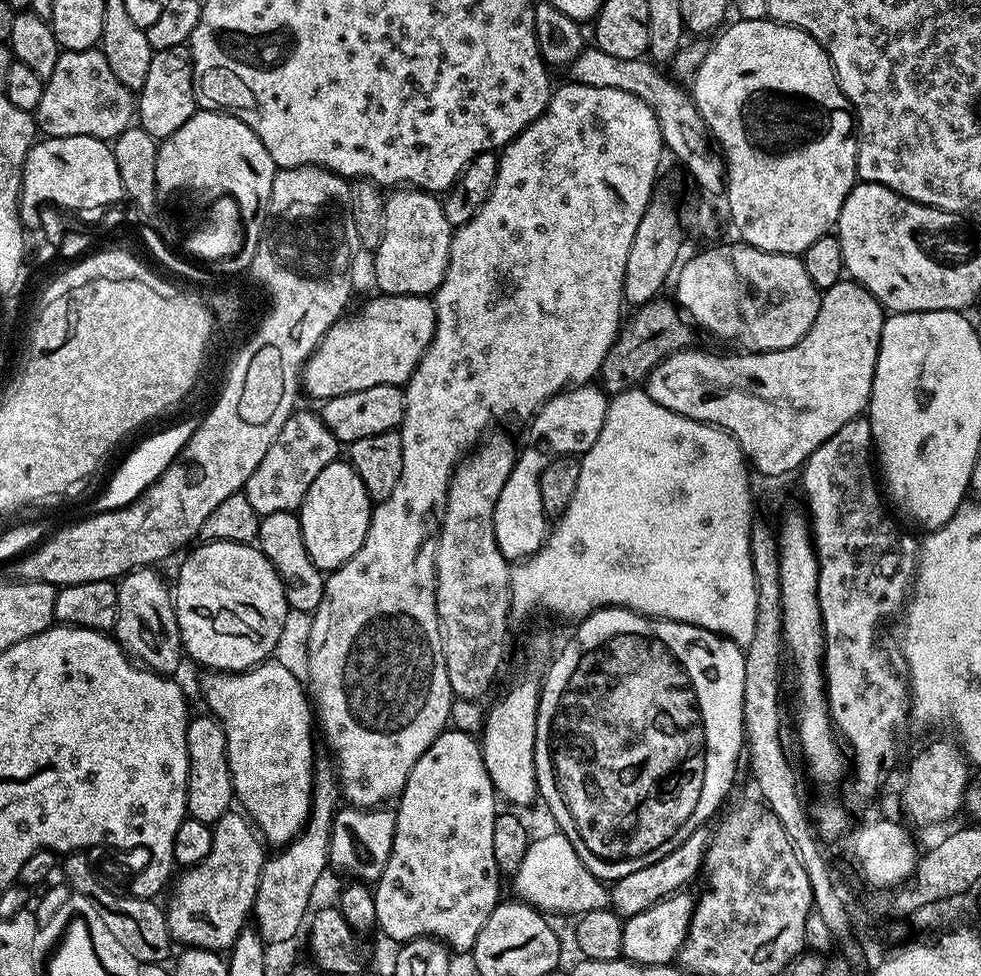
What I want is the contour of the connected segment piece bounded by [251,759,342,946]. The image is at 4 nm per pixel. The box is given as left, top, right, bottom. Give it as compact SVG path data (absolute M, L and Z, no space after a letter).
M317 759L312 770L312 805L303 830L290 843L281 847L277 856L269 855L265 859L262 874L258 878L256 902L252 906L251 915L254 917L254 927L259 932L260 939L268 946L284 944L295 938L304 915L305 920L309 915L308 903L312 900L312 891L315 890L324 868L329 867L332 819L341 807L342 797L335 767L325 760Z

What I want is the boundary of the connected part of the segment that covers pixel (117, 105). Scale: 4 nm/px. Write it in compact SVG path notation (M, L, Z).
M94 47L86 50L61 51L53 73L44 82L42 102L38 102L34 119L37 129L45 137L89 136L111 142L115 140L118 134L122 134L122 130L130 127L137 108L138 104L134 99L133 92L126 86L122 86L122 82L118 82L118 77L114 74L114 70L110 70L110 62L106 62L104 53L100 51L99 47Z

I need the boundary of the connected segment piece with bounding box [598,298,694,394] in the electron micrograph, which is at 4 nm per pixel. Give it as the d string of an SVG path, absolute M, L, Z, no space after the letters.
M657 298L639 305L632 317L620 326L616 341L610 346L598 373L599 387L605 393L615 394L643 385L652 368L670 354L680 352L693 343L694 328L685 313L671 299Z

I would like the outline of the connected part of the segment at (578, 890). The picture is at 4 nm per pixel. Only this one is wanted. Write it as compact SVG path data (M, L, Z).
M551 830L545 836L540 836L531 841L526 850L526 856L522 858L522 864L514 874L516 880L515 895L525 904L549 914L548 912L558 912L560 914L570 914L577 916L586 910L598 910L599 908L609 907L610 892L606 887L605 881L599 880L586 865L580 861L574 846L570 846L570 838L566 838L564 833L559 830Z

